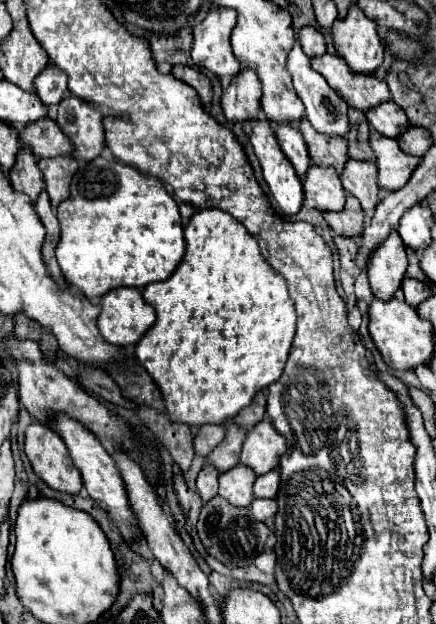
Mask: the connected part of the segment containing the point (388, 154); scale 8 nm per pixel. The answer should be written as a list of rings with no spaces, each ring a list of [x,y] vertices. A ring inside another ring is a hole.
[[[371,130],[369,144],[375,152],[379,188],[387,188],[387,190],[403,188],[407,184],[407,180],[411,178],[413,168],[417,168],[419,158],[403,154],[397,140],[385,138],[375,130]]]

